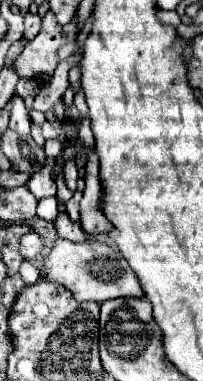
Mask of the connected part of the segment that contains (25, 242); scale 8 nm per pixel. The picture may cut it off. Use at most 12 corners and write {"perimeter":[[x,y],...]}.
{"perimeter":[[25,233],[19,241],[23,259],[41,253],[43,243],[37,233]]}

